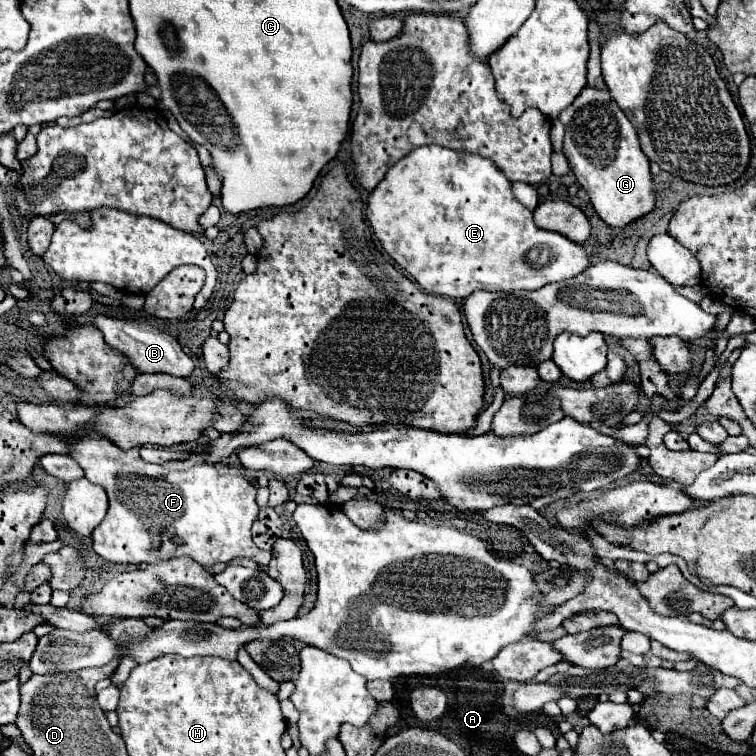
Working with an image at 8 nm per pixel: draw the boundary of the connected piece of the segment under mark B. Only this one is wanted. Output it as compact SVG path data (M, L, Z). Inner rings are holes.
M95 316L95 326L103 332L107 346L123 354L139 374L169 374L175 378L189 378L193 372L193 360L183 352L177 340L167 332L159 332L147 322Z

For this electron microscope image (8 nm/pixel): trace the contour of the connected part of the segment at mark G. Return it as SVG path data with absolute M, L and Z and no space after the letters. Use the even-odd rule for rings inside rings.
M585 88L575 102L559 114L559 120L565 126L563 154L567 156L579 186L589 194L595 212L609 226L623 228L653 210L655 194L649 160L641 150L637 130L607 88Z

